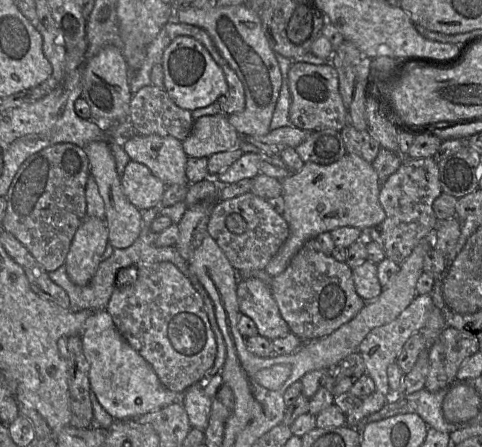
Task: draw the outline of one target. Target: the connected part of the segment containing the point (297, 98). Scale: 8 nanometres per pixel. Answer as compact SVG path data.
M293 61L288 72L288 86L291 94L289 118L297 127L307 131L334 129L340 132L349 124L349 118L339 92L339 79L331 63L313 65Z

